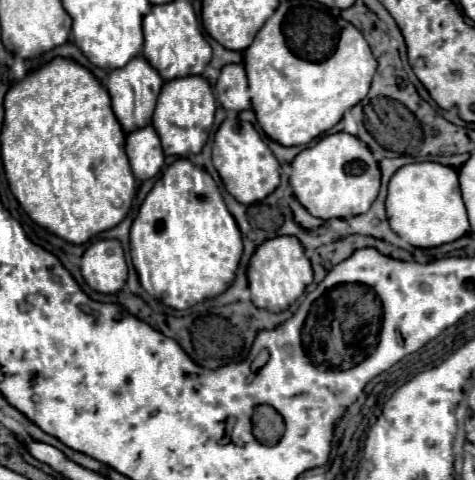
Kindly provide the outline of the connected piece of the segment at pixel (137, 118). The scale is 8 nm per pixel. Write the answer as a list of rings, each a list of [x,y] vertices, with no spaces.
[[[142,55],[128,61],[128,65],[124,65],[124,69],[114,69],[108,75],[106,89],[112,97],[112,109],[126,133],[134,131],[138,127],[144,127],[152,121],[152,111],[156,107],[156,97],[160,93],[162,83],[164,83],[162,77],[156,73],[156,69]]]

